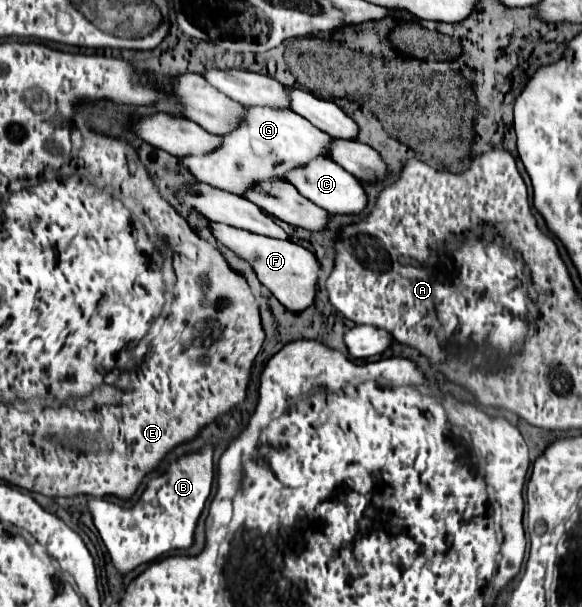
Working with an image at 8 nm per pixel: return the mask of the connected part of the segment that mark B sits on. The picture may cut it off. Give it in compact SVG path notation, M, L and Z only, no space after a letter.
M204 444L202 450L184 454L170 462L166 474L148 479L146 490L132 508L112 504L104 498L88 500L94 526L98 528L100 538L104 540L112 564L120 576L126 576L140 564L154 562L158 556L170 550L186 550L194 544L196 524L206 506L214 480L213 454L214 446Z

